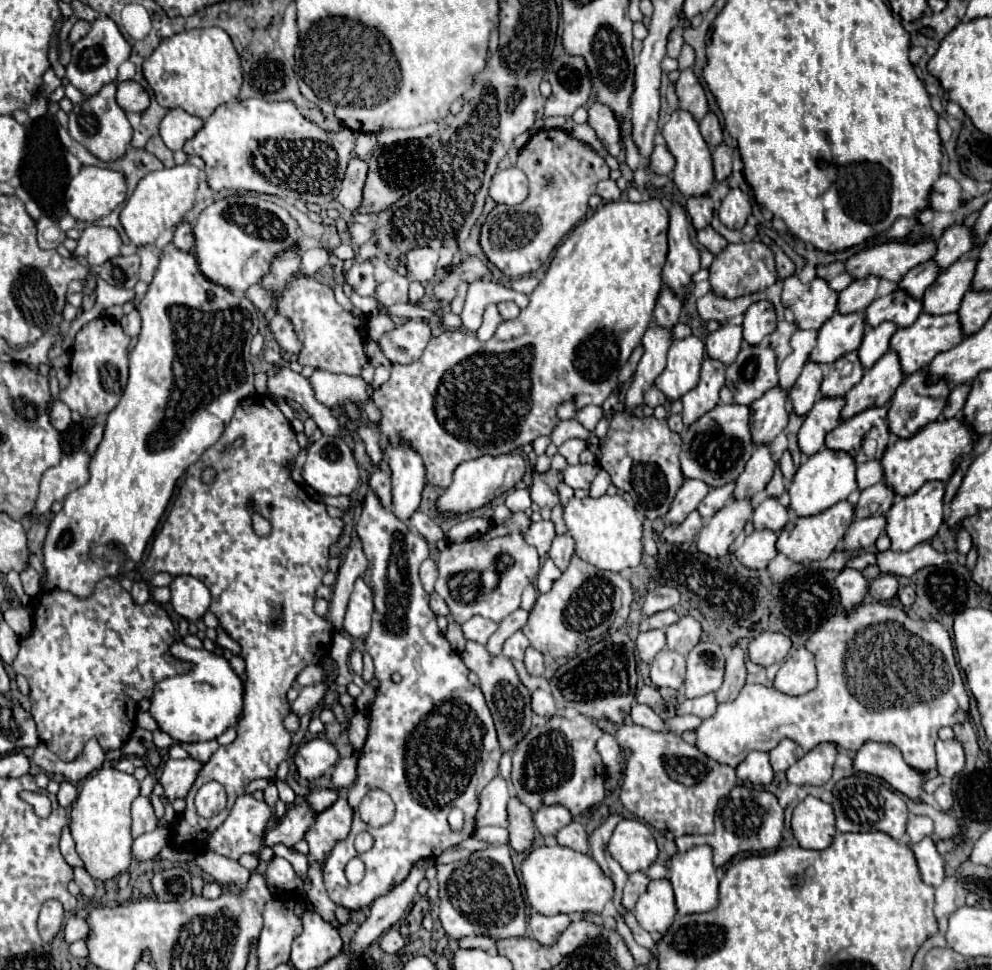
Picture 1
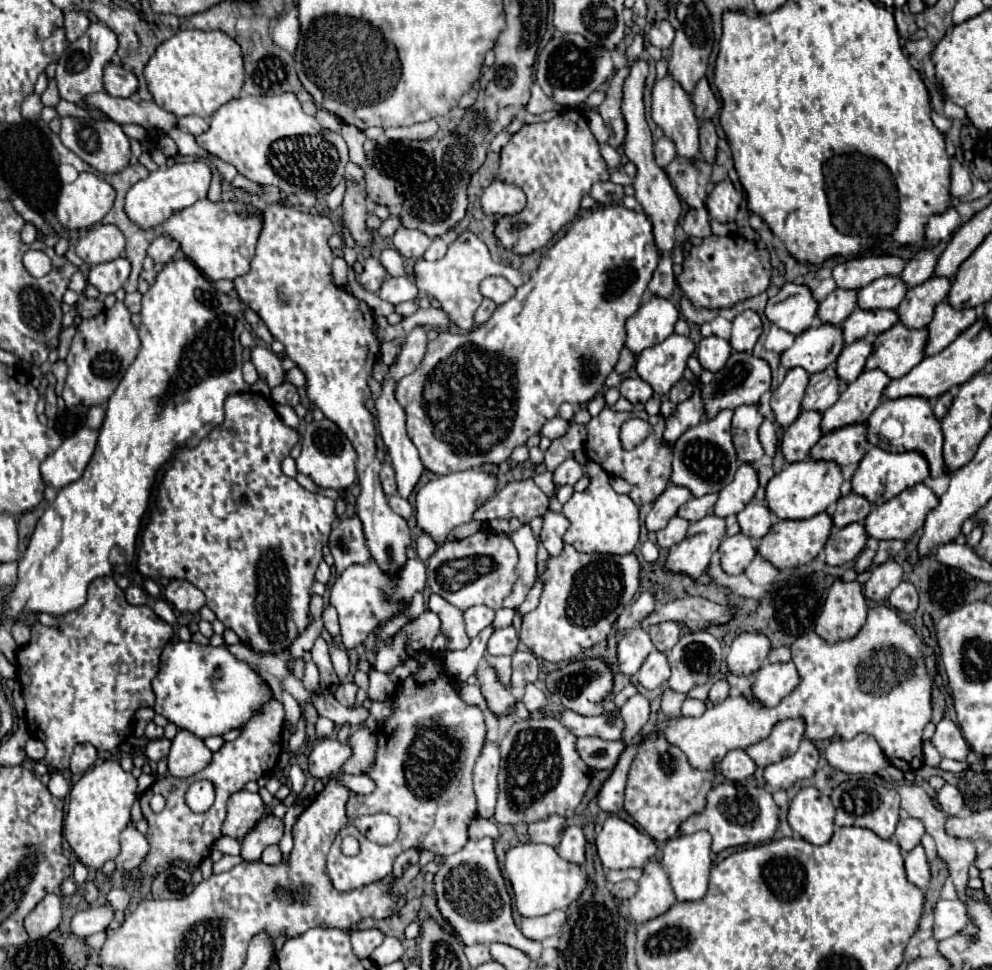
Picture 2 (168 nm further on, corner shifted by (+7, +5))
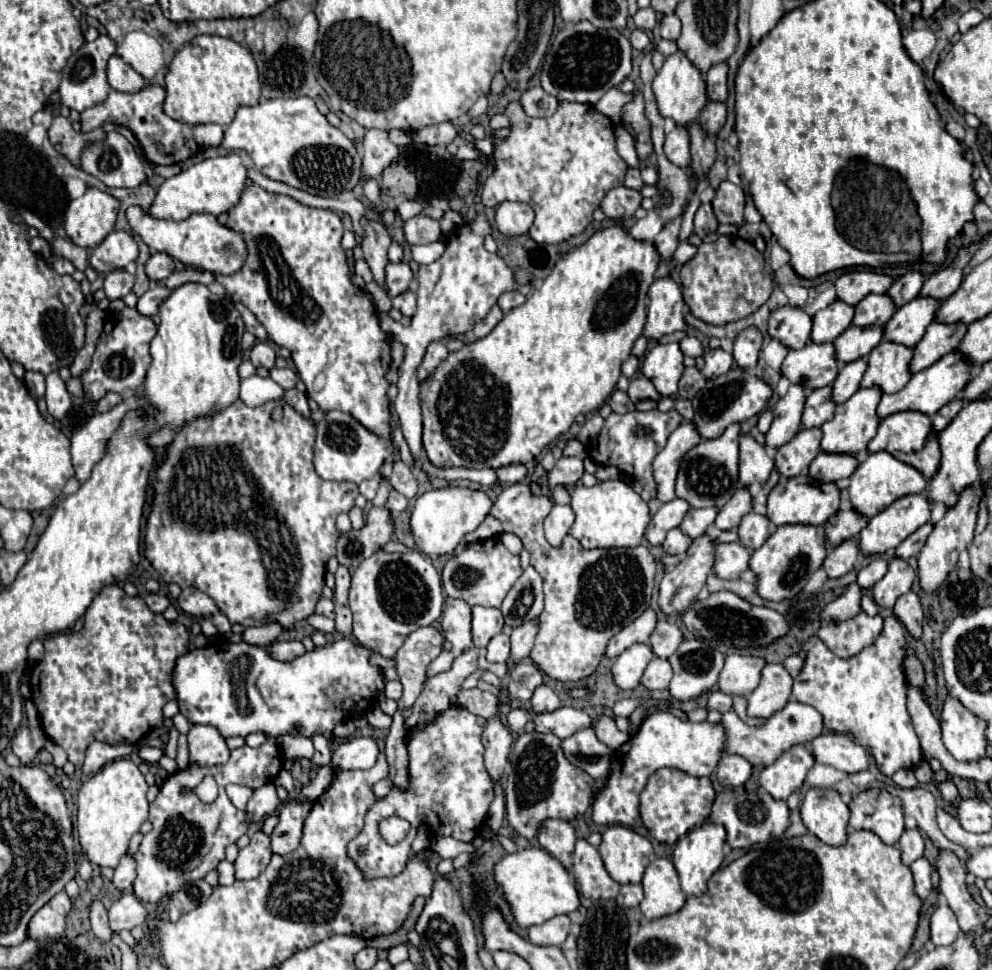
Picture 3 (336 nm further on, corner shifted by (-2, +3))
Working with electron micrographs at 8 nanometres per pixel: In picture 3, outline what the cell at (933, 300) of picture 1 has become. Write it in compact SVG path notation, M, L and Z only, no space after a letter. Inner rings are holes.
M917 297L895 311L895 315L885 323L885 339L891 343L901 343L905 347L915 347L923 337L927 325L933 321L939 309L939 301L931 297Z

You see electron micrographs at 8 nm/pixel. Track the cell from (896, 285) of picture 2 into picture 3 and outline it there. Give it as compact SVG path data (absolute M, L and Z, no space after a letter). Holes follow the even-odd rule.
M867 295L859 305L855 305L853 325L869 327L869 325L885 325L895 313L895 305L889 295Z

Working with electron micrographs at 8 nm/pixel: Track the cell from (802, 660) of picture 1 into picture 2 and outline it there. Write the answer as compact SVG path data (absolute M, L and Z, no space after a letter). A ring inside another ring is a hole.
M794 661L786 663L766 663L758 671L756 683L752 685L752 693L766 707L778 705L784 697L788 697L800 683L800 673L796 671Z

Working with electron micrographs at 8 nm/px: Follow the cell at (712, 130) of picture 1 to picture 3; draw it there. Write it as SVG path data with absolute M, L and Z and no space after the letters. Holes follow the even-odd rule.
M717 63L711 67L705 75L707 83L707 97L713 101L725 101L727 99L727 63Z

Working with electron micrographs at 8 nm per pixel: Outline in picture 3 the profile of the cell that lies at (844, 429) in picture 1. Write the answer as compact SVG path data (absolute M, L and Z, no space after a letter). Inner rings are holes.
M821 451L809 465L809 477L817 483L835 483L839 479L851 477L857 469L857 459L849 455L831 455Z

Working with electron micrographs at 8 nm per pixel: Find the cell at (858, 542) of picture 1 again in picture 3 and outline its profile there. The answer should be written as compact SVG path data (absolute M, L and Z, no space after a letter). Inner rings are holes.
M845 541L845 543L829 549L827 559L823 561L823 569L827 571L829 579L839 579L853 569L853 563L857 557L859 557L857 541Z

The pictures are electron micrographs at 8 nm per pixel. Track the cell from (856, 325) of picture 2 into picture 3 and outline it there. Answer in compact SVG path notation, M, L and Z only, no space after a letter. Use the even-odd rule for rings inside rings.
M851 325L845 333L841 333L835 341L835 357L839 363L851 363L857 359L863 359L879 345L883 339L883 327L879 325L869 325L869 327L855 327Z

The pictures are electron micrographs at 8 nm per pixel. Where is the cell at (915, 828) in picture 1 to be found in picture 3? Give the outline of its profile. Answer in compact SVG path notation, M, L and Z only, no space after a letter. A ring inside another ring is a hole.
M917 829L903 831L899 839L899 849L901 849L901 861L903 865L911 865L915 859L923 855L923 837Z

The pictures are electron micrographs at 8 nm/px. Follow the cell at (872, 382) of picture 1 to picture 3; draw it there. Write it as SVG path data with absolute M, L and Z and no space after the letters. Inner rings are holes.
M871 387L871 389L859 389L849 401L839 405L835 411L835 417L821 427L823 431L821 451L839 451L843 455L855 455L855 457L867 451L867 443L875 437L877 425L879 425L879 417L875 413L879 399L881 399L879 387Z

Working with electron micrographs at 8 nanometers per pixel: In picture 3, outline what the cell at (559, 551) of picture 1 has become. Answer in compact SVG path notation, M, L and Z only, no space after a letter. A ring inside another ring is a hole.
M553 505L551 513L547 515L545 519L545 539L553 545L553 547L559 547L563 537L569 533L571 525L575 521L575 515L573 515L573 509L569 505Z

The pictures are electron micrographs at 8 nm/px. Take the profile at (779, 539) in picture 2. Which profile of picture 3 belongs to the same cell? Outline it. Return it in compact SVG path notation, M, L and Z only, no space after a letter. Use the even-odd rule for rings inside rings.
M781 525L775 533L751 555L749 569L757 575L757 595L767 601L785 601L795 599L803 585L823 563L825 559L825 531L815 525Z

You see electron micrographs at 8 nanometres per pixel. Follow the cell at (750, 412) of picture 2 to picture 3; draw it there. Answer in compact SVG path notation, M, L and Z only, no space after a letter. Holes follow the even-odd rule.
M743 435L739 443L739 483L743 487L751 487L753 481L765 483L775 463L767 455L765 445L757 443L751 435Z

